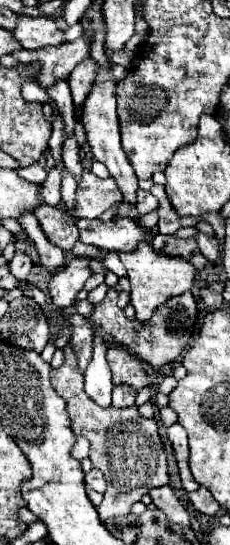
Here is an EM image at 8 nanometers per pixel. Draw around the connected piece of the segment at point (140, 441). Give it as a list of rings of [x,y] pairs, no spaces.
[[[67,344],[63,348],[65,362],[61,368],[51,370],[51,384],[55,392],[65,398],[67,402],[67,414],[71,418],[71,430],[75,436],[83,436],[89,440],[89,458],[95,468],[99,468],[105,474],[107,490],[103,494],[103,502],[97,508],[99,518],[115,518],[129,514],[131,506],[139,502],[151,488],[165,486],[169,482],[167,476],[167,460],[163,442],[159,438],[157,420],[141,418],[137,412],[137,406],[129,408],[101,408],[97,406],[83,390],[83,372],[77,366],[77,356],[73,348]]]

